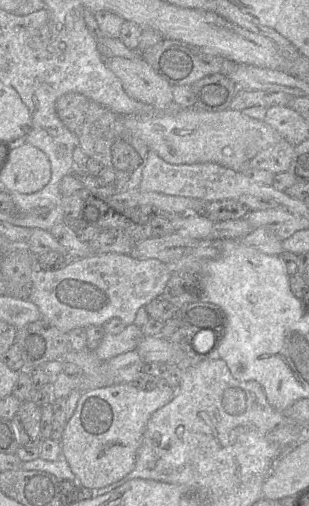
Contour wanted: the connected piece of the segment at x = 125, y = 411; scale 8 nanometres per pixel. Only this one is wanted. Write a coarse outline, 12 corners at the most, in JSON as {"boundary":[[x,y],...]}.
{"boundary":[[176,390],[85,391],[60,440],[81,486],[136,464],[152,414]]}

